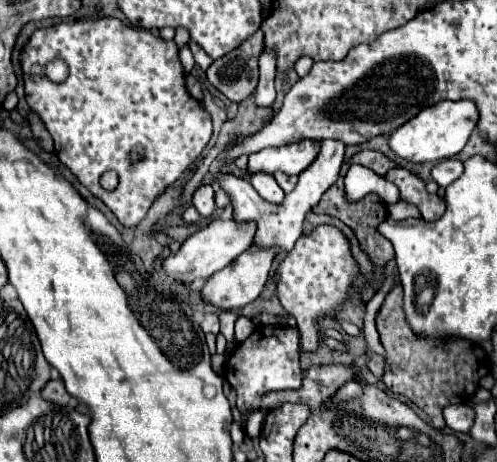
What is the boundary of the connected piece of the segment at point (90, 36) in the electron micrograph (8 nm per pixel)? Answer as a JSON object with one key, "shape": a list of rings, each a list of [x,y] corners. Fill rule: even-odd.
{"shape":[[[119,18],[75,20],[39,28],[21,52],[21,68],[25,74],[27,104],[45,122],[55,142],[55,154],[93,196],[105,202],[123,226],[137,226],[155,198],[197,160],[211,138],[211,116],[185,88],[185,70],[175,40],[167,42],[149,30],[131,28]],[[53,58],[67,62],[69,78],[65,82],[55,84],[43,74],[31,76],[33,64],[45,66]],[[107,170],[119,174],[119,184],[113,192],[103,190],[99,184],[101,174]]]}

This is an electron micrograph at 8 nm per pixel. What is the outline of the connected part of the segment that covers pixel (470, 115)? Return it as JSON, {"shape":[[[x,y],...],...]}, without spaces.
{"shape":[[[443,100],[419,112],[413,120],[405,122],[401,128],[389,134],[389,146],[397,156],[409,162],[439,162],[451,158],[463,150],[473,128],[477,126],[479,110],[471,100]]]}

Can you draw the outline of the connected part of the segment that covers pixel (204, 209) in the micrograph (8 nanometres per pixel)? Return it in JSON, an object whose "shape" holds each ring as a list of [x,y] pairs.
{"shape":[[[199,186],[197,192],[193,194],[193,206],[199,210],[199,214],[203,218],[211,216],[215,212],[215,194],[213,194],[213,188],[211,186]]]}

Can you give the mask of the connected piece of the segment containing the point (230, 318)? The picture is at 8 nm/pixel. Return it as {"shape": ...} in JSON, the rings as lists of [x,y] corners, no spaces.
{"shape":[[[219,312],[219,320],[221,320],[221,334],[227,338],[227,342],[233,342],[233,326],[235,326],[235,320],[239,316],[235,312]]]}

